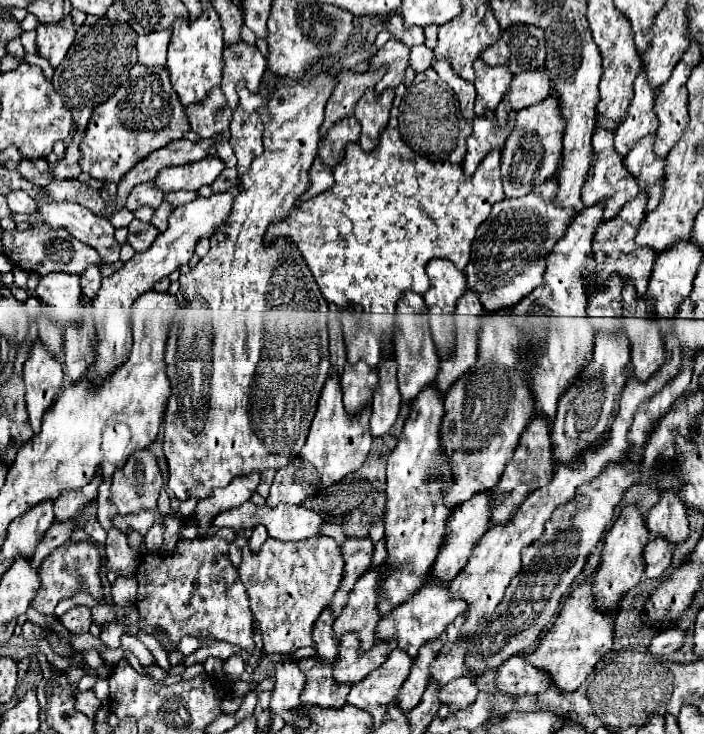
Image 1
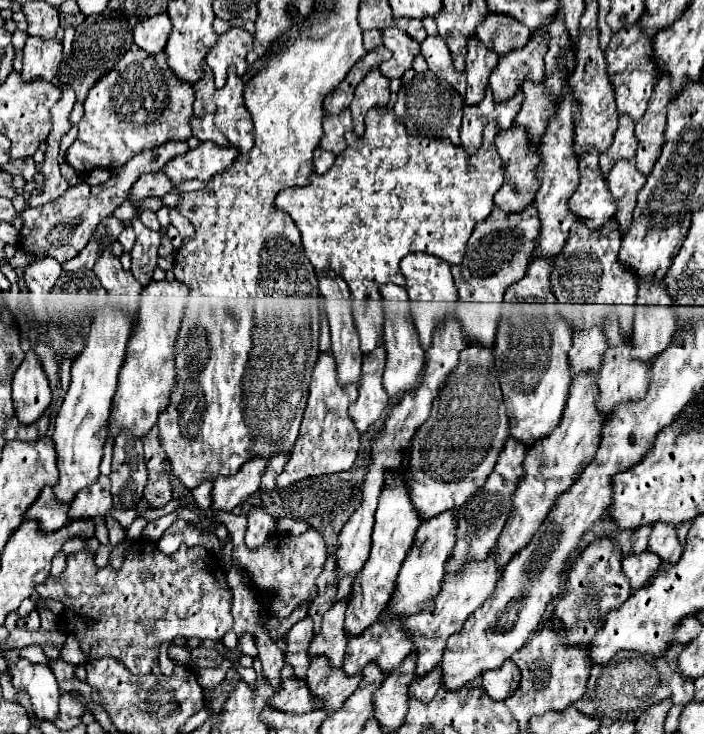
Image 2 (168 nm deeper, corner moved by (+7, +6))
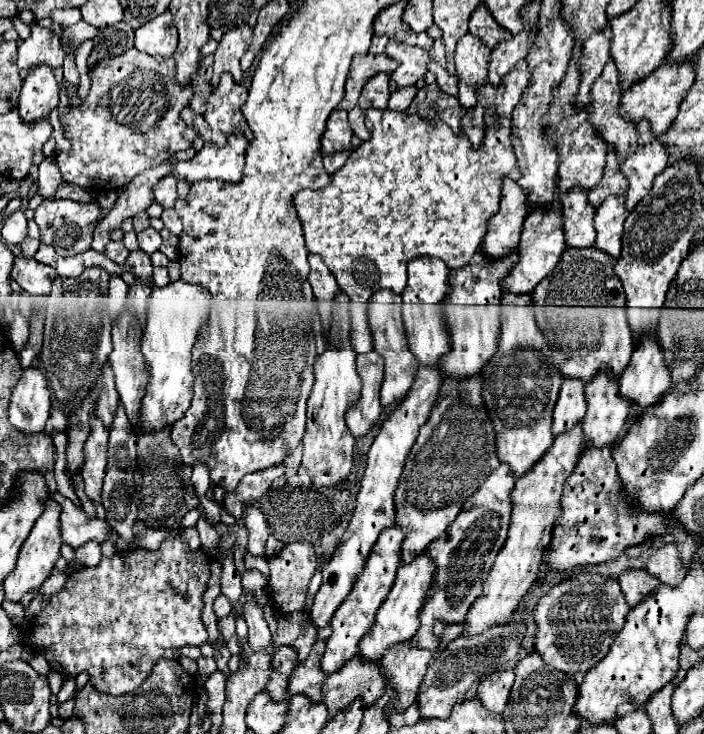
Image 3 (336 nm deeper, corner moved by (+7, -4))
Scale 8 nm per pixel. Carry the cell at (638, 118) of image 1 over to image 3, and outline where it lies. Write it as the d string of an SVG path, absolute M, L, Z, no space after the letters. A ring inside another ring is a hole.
M611 146L609 152L607 152L607 164L605 164L605 174L601 178L601 182L591 188L591 192L587 192L587 198L599 206L607 196L611 194L619 194L619 192L625 192L627 190L627 176L621 172L621 164L619 164L619 158L615 154L615 148Z

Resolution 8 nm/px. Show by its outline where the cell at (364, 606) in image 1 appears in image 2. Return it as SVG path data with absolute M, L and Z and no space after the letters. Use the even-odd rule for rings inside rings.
M347 598L331 606L327 614L323 616L321 630L319 634L311 640L311 646L307 654L311 658L315 656L325 656L329 658L331 666L341 668L343 666L343 656L345 656L345 646L347 646L347 634L343 632L343 616L347 610Z

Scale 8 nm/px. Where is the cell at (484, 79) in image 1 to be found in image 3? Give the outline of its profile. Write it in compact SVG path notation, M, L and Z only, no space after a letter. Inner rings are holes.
M473 34L463 36L455 48L455 64L459 76L459 102L463 108L477 104L477 88L487 82L491 50Z

